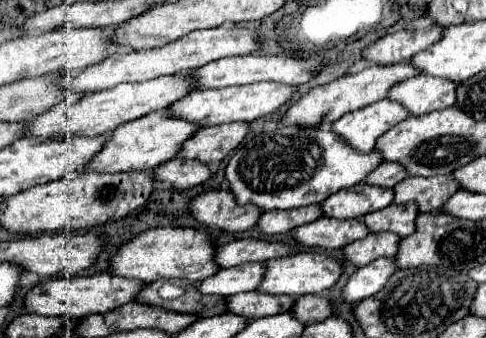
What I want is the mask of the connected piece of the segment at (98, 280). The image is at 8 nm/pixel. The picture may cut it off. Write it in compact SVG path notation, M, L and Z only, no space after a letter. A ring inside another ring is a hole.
M93 274L93 276L71 276L71 278L51 278L35 286L25 298L25 312L39 316L69 316L73 320L85 318L91 314L105 314L119 306L125 306L135 300L145 284L133 278L121 278L111 274Z

